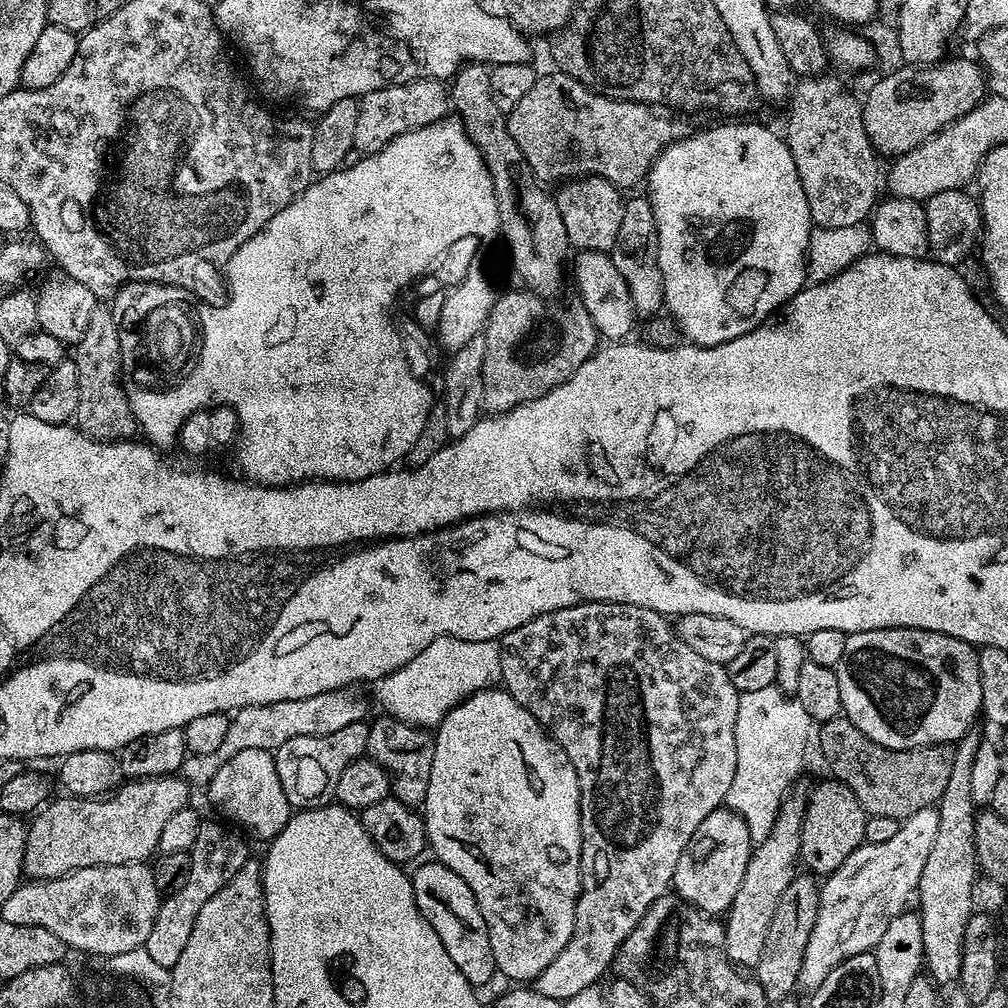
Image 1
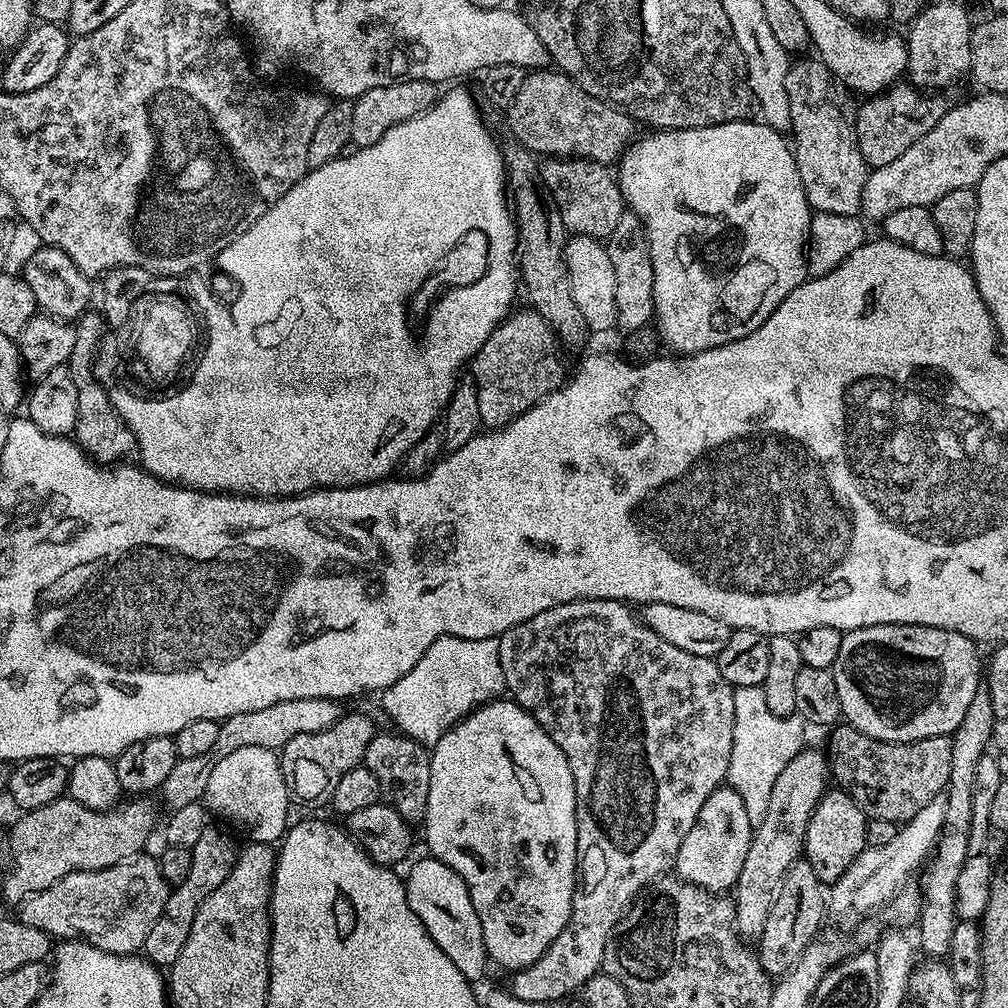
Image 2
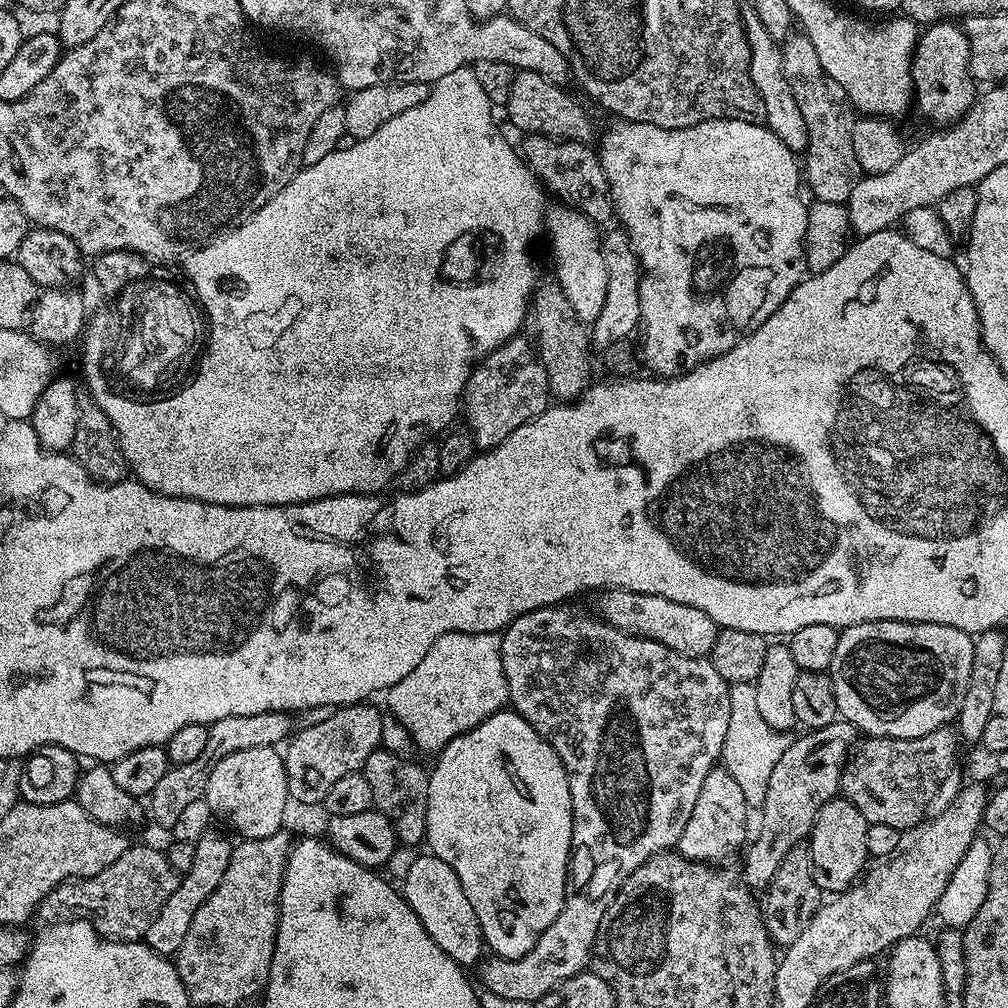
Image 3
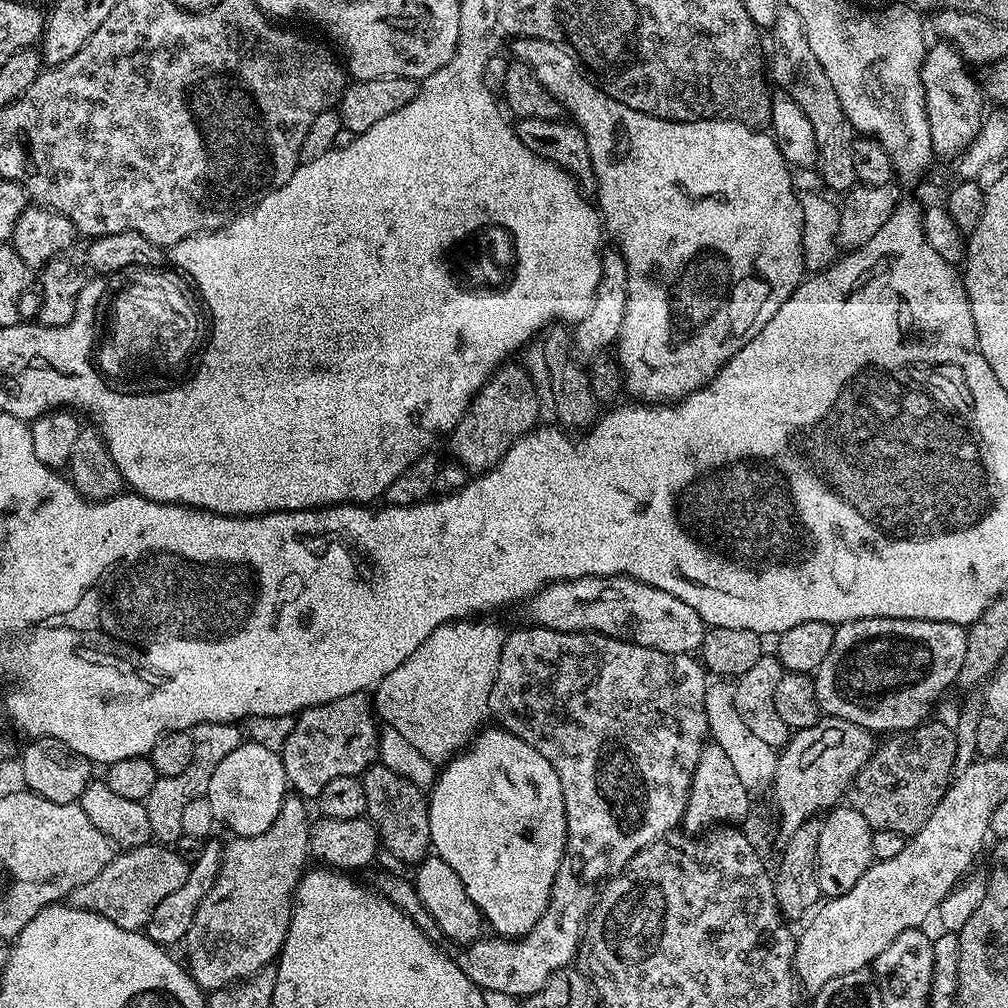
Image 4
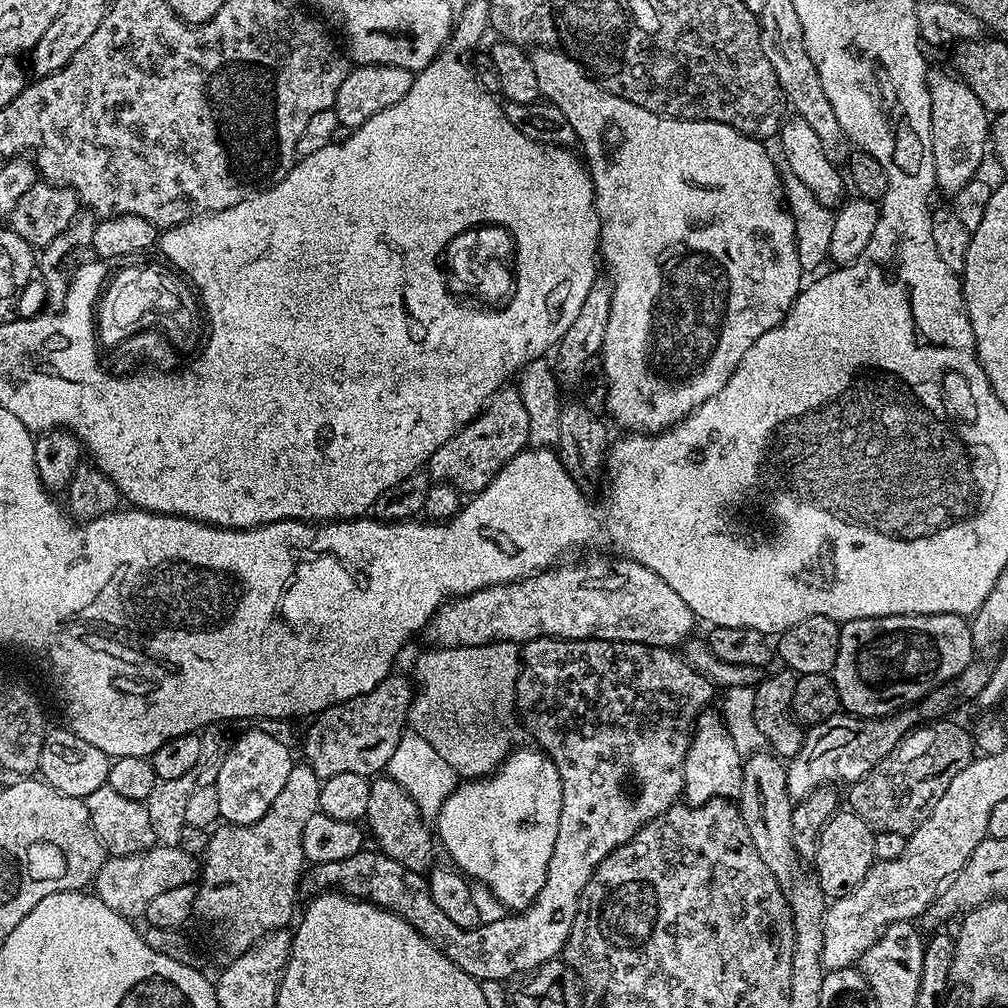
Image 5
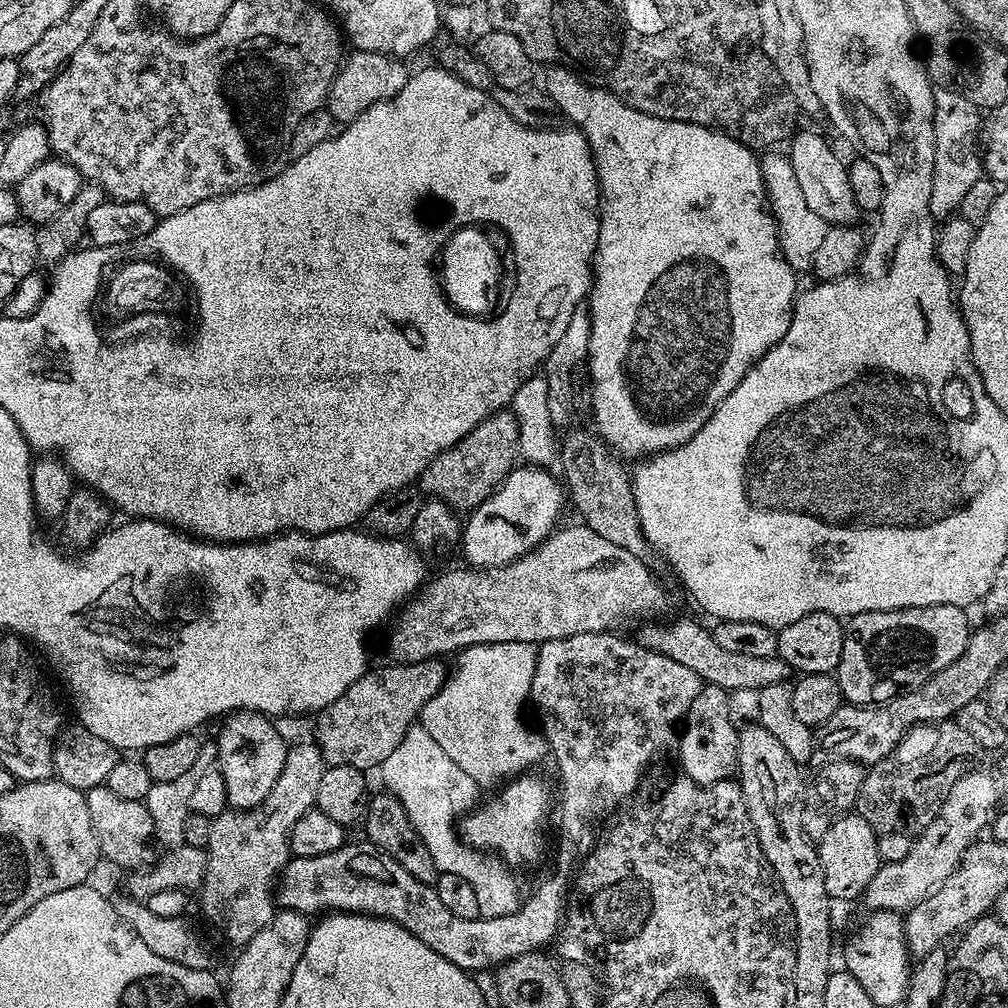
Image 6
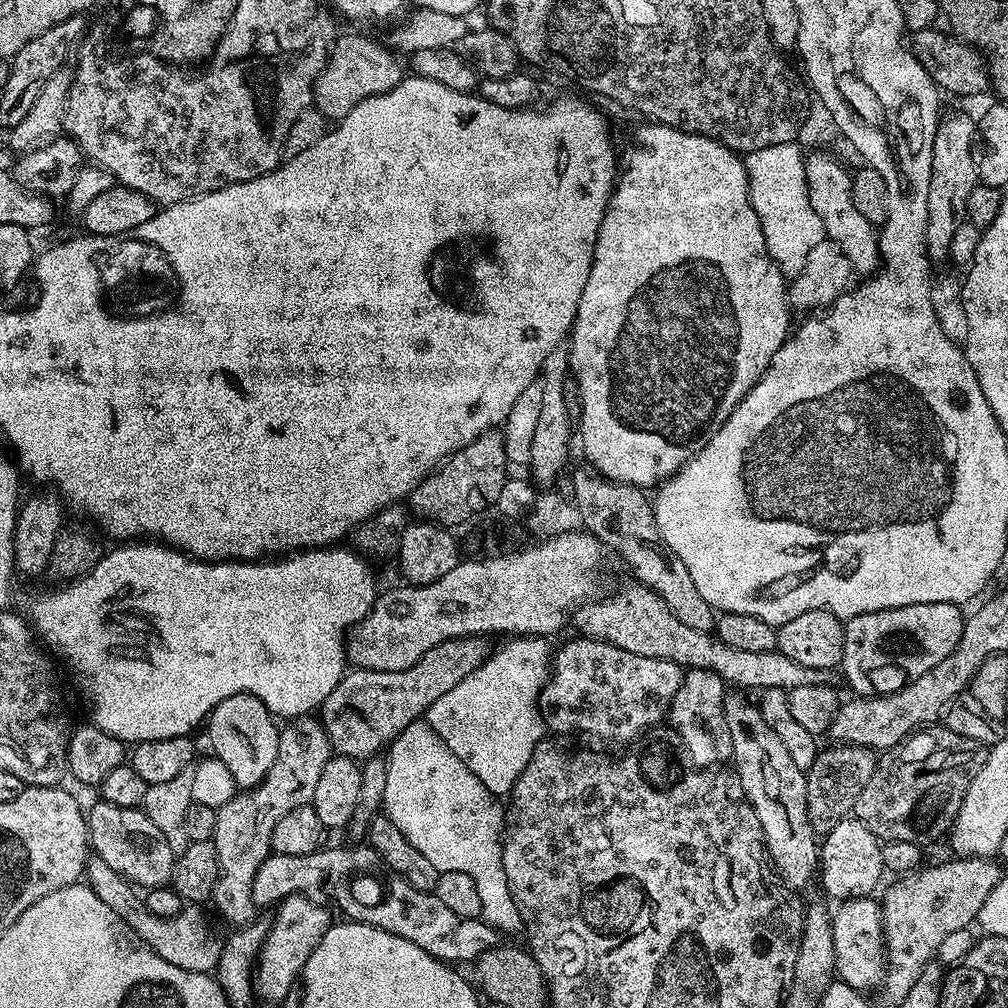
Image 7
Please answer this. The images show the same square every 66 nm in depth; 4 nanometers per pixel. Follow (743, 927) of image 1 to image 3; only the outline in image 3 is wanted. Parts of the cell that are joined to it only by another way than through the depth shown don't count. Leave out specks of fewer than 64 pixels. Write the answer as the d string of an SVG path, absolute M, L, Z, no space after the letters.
M837 718L830 726L814 728L800 735L804 736L797 740L795 737L789 743L786 754L778 758L774 771L770 773L770 786L766 786L766 802L758 809L760 829L757 832L755 829L754 839L743 853L742 880L753 890L767 889L778 866L782 866L782 858L786 858L786 854L790 854L796 844L803 844L809 839L812 824L822 806L837 799L840 774L857 743L858 729L847 720Z

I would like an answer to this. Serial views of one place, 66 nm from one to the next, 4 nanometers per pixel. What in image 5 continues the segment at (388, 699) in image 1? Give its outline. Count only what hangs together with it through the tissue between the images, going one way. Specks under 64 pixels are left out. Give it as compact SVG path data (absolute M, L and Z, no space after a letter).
M507 640L433 649L416 660L414 680L418 687L408 708L408 724L450 762L457 777L487 776L500 767L515 745L512 727L518 724L514 713L521 649Z

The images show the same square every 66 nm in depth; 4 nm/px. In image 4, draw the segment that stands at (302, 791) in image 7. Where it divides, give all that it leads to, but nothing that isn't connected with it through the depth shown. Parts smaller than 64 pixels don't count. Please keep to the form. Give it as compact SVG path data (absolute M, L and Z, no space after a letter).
M286 795L281 802L280 813L268 830L252 837L236 836L230 839L232 841L228 845L223 845L218 876L214 878L214 884L210 886L206 898L202 898L202 906L198 906L198 914L194 914L194 922L186 937L186 967L200 988L215 990L239 984L269 967L279 957L292 921L292 896L300 885L301 875L306 868L304 863L310 860L310 819L308 820L308 808L303 803L307 804L299 795Z

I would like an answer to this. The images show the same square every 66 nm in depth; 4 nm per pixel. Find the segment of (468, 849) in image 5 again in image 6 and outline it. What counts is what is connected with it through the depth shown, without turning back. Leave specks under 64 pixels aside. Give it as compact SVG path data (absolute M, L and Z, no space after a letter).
M536 774L508 781L489 804L481 803L459 821L458 832L465 844L477 850L499 854L505 865L530 864L544 846L544 818L548 814L548 788Z

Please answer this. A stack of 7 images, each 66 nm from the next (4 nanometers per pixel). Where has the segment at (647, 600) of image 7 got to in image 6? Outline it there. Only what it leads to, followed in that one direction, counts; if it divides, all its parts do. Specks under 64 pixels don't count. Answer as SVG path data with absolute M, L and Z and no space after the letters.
M676 620L673 624L656 624L660 622L648 622L644 629L640 632L638 643L643 648L664 654L666 658L674 658L674 662L678 662L681 666L686 666L689 670L694 670L694 674L698 674L704 684L713 684L719 688L723 688L725 692L730 693L734 690L758 690L761 692L766 686L774 686L775 684L785 683L789 679L790 669L785 660L781 660L779 656L774 655L770 658L753 658L747 654L733 654L730 650L723 649L718 646L718 642L714 642L711 631L707 627L703 628L696 620Z

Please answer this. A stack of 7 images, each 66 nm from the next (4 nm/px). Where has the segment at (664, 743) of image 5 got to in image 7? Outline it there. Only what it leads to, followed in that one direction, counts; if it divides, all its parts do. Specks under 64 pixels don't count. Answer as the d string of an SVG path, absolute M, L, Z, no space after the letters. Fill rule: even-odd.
M575 639L555 649L549 678L540 692L538 707L551 731L553 728L556 732L572 732L577 728L580 732L624 744L627 740L638 739L647 728L654 727L663 716L665 719L669 715L674 694L678 694L684 681L685 669L662 658L642 658L642 654L630 654L630 650L622 650L605 640ZM321 847L310 854L269 854L258 866L258 874L254 874L254 886L252 897L256 902L257 909L271 909L279 905L280 901L311 893L311 888L324 888L336 899L336 904L345 912L349 921L366 926L374 926L378 930L386 930L390 934L398 934L398 938L406 938L406 942L414 942L414 946L422 946L426 954L443 960L453 966L461 966L467 962L474 962L478 957L486 954L491 948L497 947L498 933L482 919L471 916L459 916L438 898L435 892L426 890L414 890L410 882L397 872L389 870L378 859L371 847L364 848L327 848Z

